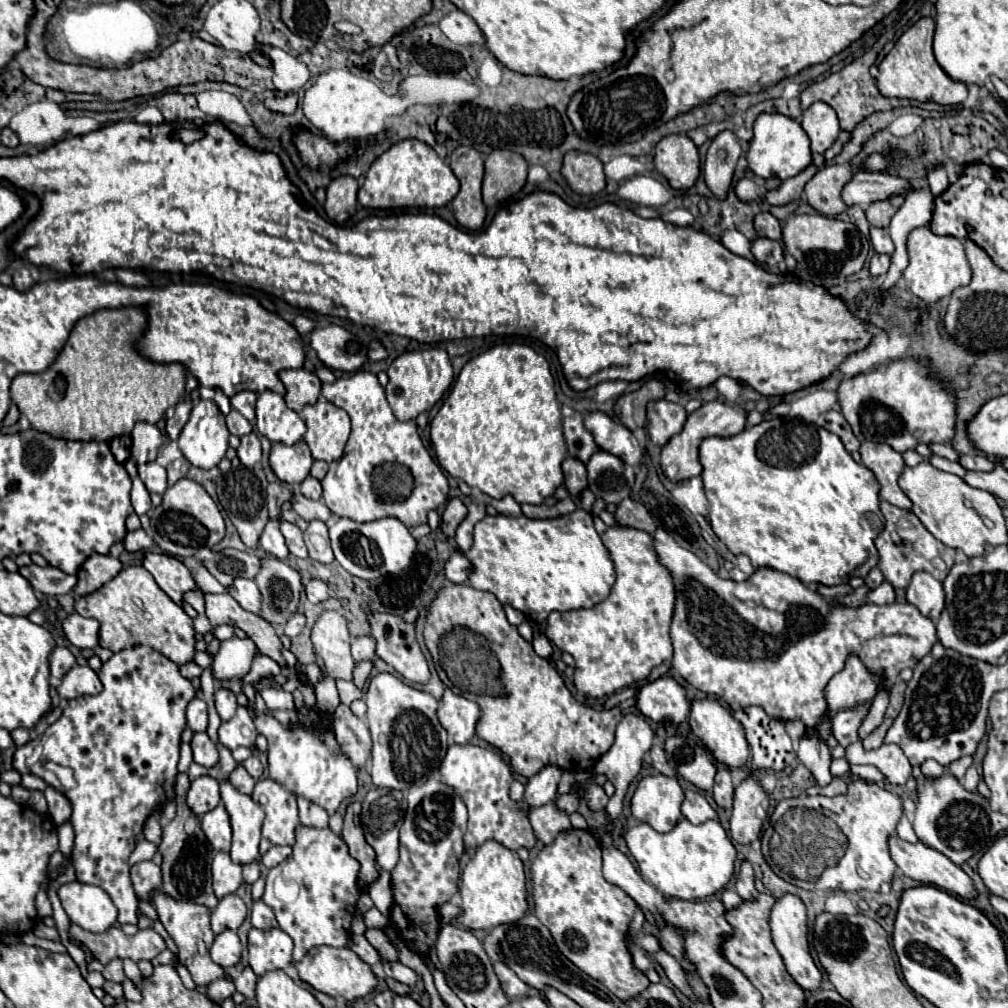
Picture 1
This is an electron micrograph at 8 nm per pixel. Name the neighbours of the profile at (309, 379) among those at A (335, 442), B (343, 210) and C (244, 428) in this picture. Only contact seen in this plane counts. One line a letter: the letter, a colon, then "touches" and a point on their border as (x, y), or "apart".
A: touches (309, 403)
B: apart
C: apart

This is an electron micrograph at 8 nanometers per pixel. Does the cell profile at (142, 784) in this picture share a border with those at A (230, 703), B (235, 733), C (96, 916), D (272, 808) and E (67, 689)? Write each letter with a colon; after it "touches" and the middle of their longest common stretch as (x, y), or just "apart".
A: apart
B: apart
C: touches (104, 891)
D: apart
E: touches (89, 694)

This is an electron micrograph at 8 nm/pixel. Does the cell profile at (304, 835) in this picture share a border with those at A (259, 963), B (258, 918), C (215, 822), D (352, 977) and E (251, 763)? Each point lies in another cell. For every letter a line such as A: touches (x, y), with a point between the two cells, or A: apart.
A: touches (291, 940)
B: touches (272, 911)
C: apart
D: touches (320, 945)
E: apart

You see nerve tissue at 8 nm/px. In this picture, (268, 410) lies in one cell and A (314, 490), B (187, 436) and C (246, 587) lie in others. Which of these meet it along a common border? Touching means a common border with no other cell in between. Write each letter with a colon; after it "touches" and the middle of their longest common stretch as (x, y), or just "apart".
A: apart
B: apart
C: apart

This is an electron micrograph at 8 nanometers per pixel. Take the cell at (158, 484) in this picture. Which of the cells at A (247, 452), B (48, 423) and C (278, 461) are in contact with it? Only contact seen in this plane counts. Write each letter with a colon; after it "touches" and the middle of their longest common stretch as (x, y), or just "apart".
A: apart
B: apart
C: apart

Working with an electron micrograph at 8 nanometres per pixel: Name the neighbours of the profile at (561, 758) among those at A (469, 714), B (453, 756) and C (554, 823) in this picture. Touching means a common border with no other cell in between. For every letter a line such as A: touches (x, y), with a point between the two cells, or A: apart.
A: touches (472, 701)
B: touches (503, 757)
C: apart

